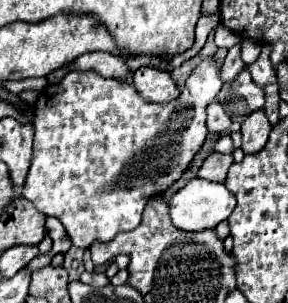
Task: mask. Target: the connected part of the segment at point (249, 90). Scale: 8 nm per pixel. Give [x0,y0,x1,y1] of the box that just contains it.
[218,70,264,124]

